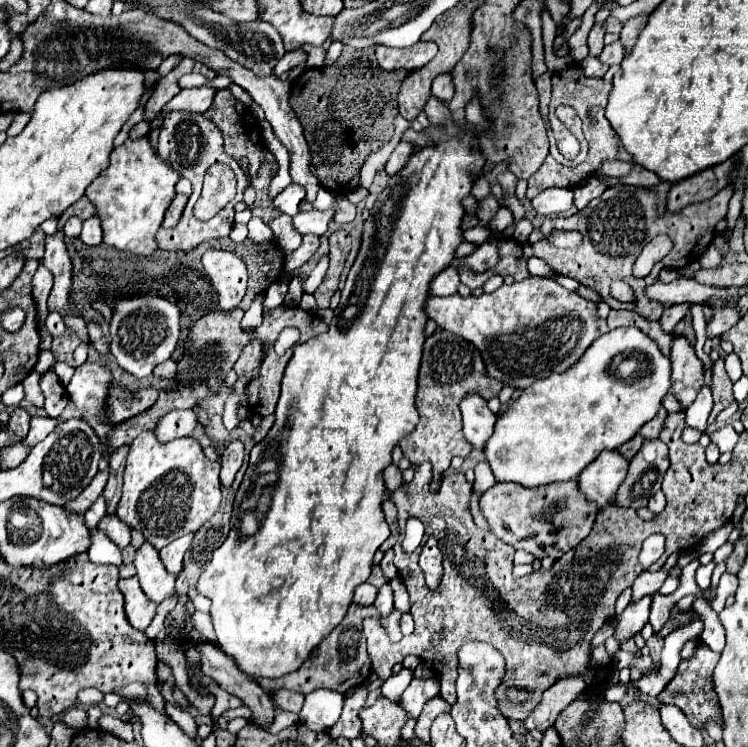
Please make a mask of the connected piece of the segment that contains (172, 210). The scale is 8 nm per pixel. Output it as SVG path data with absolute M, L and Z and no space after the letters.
M175 195L175 199L171 201L171 205L165 211L165 221L163 221L163 227L165 229L177 225L177 221L179 221L183 209L185 209L185 203L187 203L187 197L185 195Z

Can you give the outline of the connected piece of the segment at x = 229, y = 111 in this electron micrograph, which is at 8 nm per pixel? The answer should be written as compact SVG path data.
M217 91L211 107L205 111L205 117L209 121L213 121L217 127L221 127L221 133L223 133L224 149L237 161L241 159L247 159L249 161L249 167L247 167L247 177L253 179L257 177L257 171L261 169L261 165L265 163L265 145L261 143L261 137L259 137L259 127L257 127L257 119L251 115L251 111L247 107L243 107L243 103L239 103L231 91Z

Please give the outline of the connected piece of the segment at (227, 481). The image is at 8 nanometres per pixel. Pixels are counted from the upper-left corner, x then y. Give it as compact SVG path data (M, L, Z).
M233 441L225 447L223 455L221 455L221 485L229 487L235 479L235 473L239 471L239 467L243 465L243 443L241 441Z

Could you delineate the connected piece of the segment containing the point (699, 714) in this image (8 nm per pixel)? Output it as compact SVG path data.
M703 641L697 643L695 647L695 653L691 659L683 659L681 665L679 665L679 671L675 675L675 679L659 693L659 703L673 703L677 705L685 715L687 719L701 731L705 731L705 725L707 721L713 721L717 725L723 723L723 715L721 715L721 707L719 707L719 699L715 697L715 691L713 691L713 667L717 665L719 661L719 653L711 651L709 645L705 645Z

